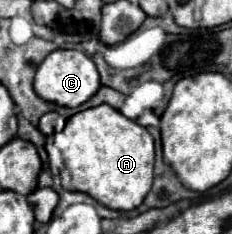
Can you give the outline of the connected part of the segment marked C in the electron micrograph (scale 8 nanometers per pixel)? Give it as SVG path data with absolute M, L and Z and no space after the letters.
M57 49L49 53L39 65L35 75L35 93L39 93L39 97L43 97L45 101L51 101L63 107L83 105L87 99L91 99L97 93L99 87L101 87L99 73L93 59L77 49Z

